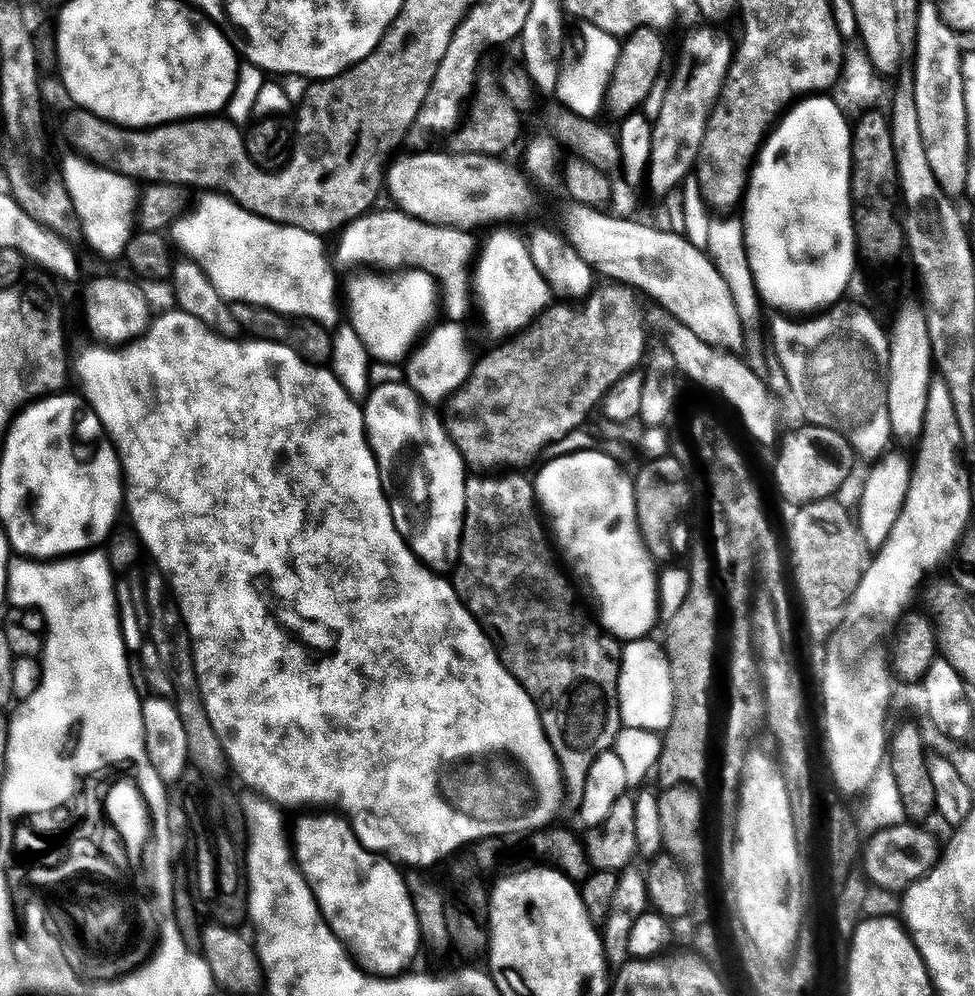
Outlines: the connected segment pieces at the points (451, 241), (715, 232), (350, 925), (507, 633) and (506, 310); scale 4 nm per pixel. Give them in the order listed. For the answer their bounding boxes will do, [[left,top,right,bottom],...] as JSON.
[[339,210,478,276],[706,221,771,383],[294,814,422,976],[454,474,622,802],[474,230,554,338]]

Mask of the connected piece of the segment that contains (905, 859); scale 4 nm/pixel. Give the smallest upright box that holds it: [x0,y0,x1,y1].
[862,822,942,894]

